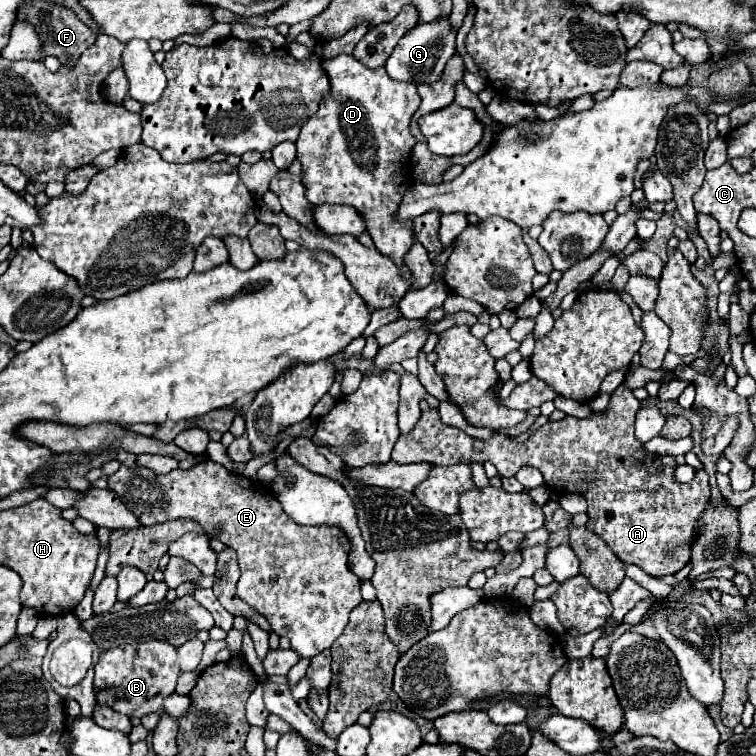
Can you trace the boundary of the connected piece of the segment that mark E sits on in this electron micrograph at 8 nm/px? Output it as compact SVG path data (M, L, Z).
M203 460L189 470L173 470L171 474L157 476L149 468L141 466L121 466L109 478L109 488L125 502L125 506L137 516L141 526L153 526L169 520L195 520L201 524L209 540L221 540L225 546L237 552L237 562L241 568L241 578L237 582L237 596L261 612L275 634L287 636L291 640L293 650L299 656L313 658L323 650L331 648L331 644L343 634L349 612L363 602L359 592L359 578L349 570L349 540L337 526L315 526L307 528L293 522L283 510L277 498L269 494L267 486L261 486L255 480L249 480L241 474L231 474L221 464L211 460Z

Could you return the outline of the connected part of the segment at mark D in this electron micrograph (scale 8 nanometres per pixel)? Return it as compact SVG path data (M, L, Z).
M339 54L329 60L321 60L323 70L329 76L331 90L323 96L319 110L305 122L301 134L297 138L297 158L303 166L301 182L305 186L305 196L311 204L349 204L353 206L365 220L367 234L373 238L375 248L389 256L401 258L415 242L413 220L397 220L399 204L405 192L413 186L411 170L409 170L409 154L417 140L409 132L411 118L417 112L421 98L417 94L417 84L413 82L399 82L389 78L387 70L381 68L367 68L357 62L353 56Z

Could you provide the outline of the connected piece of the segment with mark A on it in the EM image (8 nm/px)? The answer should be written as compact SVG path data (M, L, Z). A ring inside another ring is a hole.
M619 386L613 392L611 402L605 412L593 412L585 420L577 420L573 416L565 416L559 422L549 420L539 430L535 430L525 442L515 442L503 432L495 432L489 440L471 438L463 430L443 424L439 418L439 412L425 404L425 412L417 420L415 428L409 434L401 434L397 438L391 460L399 464L429 462L429 464L441 466L459 464L461 460L465 464L491 462L499 470L501 476L515 476L523 466L533 466L541 470L549 490L587 496L587 502L589 502L587 528L595 532L597 536L601 536L623 562L641 566L643 572L659 578L659 576L679 572L691 560L689 550L697 536L695 526L711 502L711 488L709 488L709 476L705 472L699 472L687 484L677 482L675 458L669 454L653 454L645 450L645 444L639 442L633 434L633 422L635 422L635 414L639 406L641 402L633 396L633 392L627 392L623 386Z

